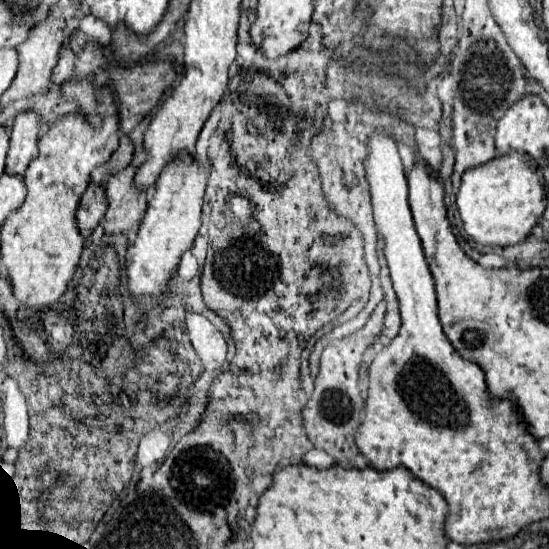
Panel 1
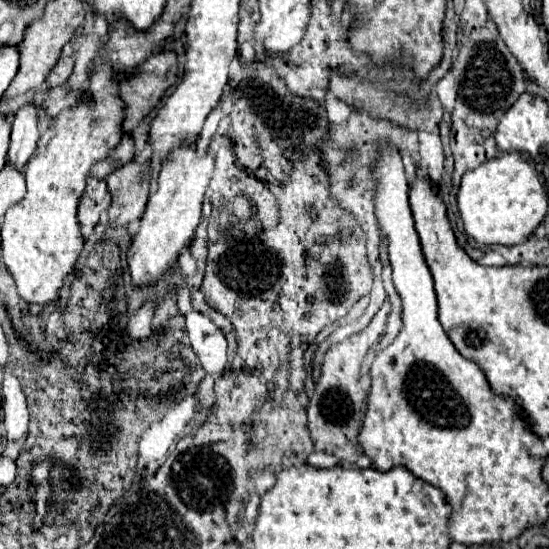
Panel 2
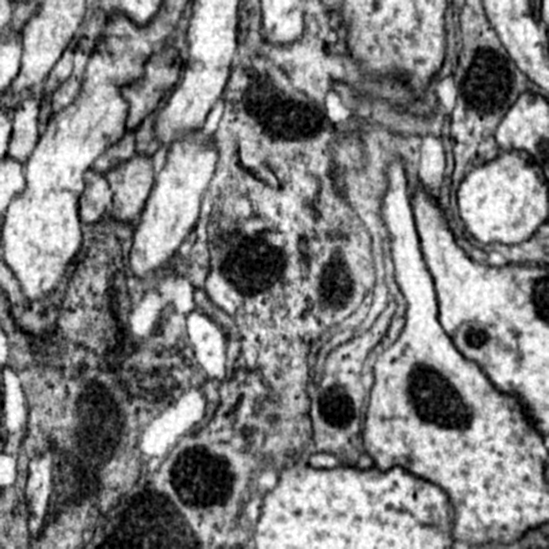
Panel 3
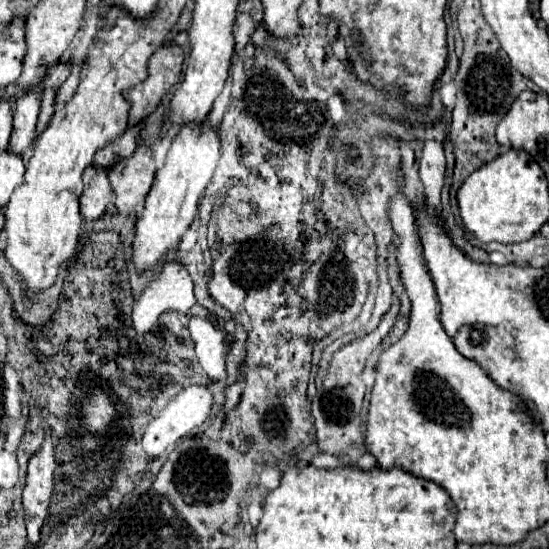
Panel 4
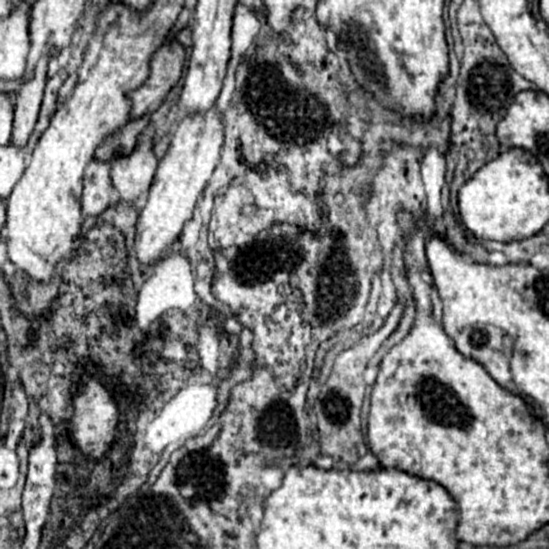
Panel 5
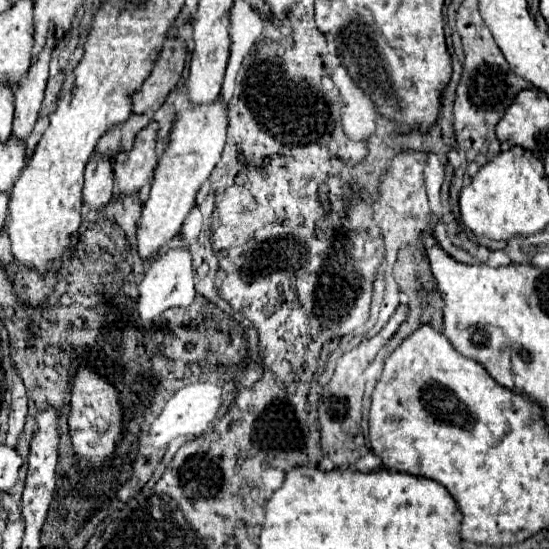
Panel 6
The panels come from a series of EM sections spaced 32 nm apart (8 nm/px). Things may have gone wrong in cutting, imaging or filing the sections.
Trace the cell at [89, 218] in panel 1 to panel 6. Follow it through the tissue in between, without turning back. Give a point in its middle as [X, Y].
[98, 192]

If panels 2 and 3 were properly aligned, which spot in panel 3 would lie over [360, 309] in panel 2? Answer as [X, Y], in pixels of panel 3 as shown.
[360, 309]

